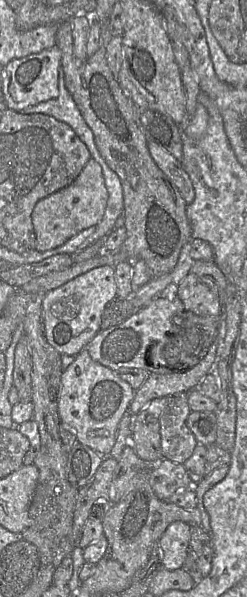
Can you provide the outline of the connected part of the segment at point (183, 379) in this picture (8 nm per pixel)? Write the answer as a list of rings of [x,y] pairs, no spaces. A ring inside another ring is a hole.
[[[217,337],[209,347],[206,356],[195,366],[177,371],[176,364],[169,364],[168,368],[173,371],[166,374],[150,372],[142,386],[135,391],[134,398],[129,406],[128,412],[137,415],[153,399],[168,398],[178,393],[188,393],[196,389],[203,378],[213,372],[217,362]]]

